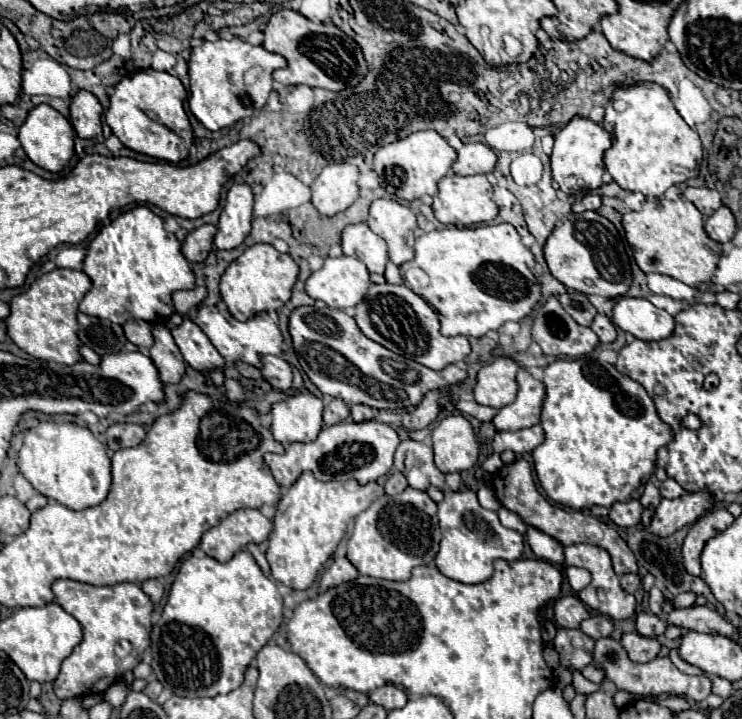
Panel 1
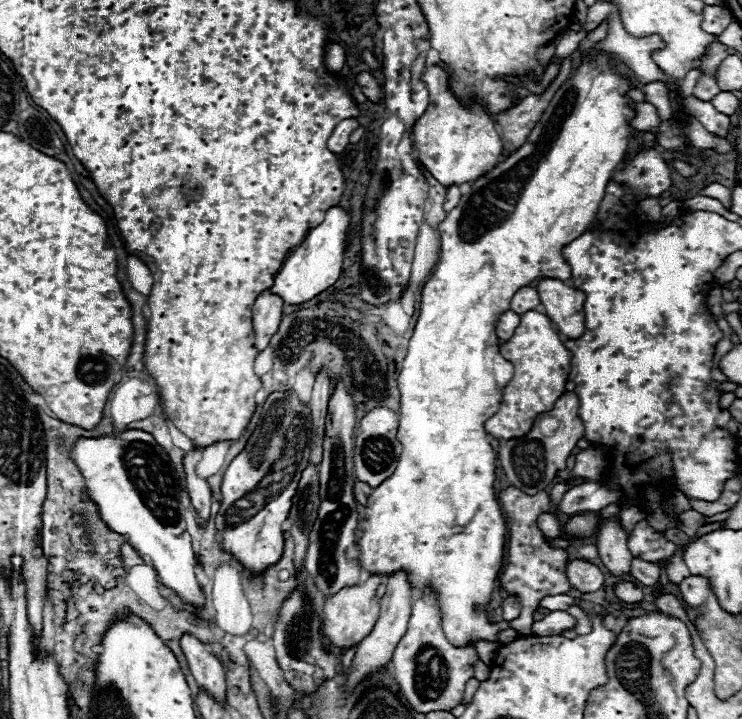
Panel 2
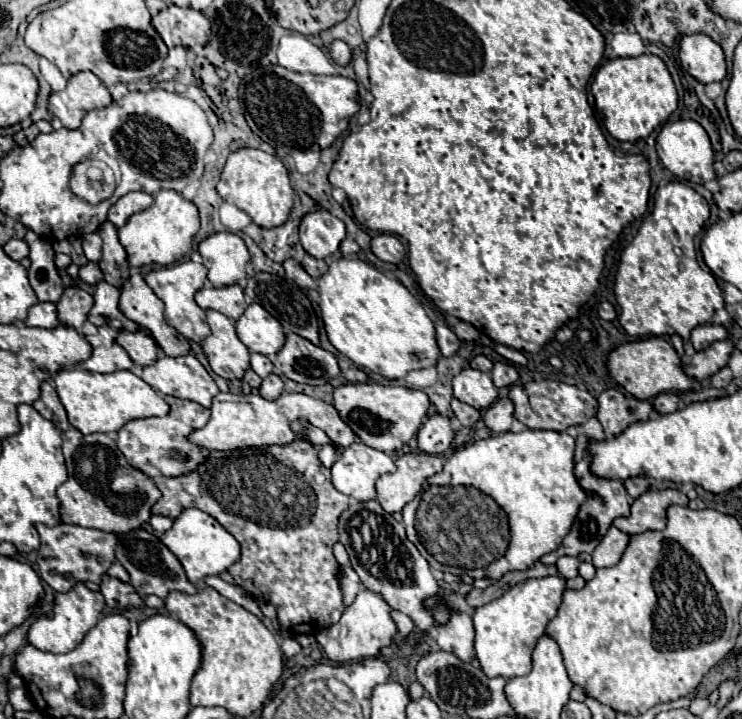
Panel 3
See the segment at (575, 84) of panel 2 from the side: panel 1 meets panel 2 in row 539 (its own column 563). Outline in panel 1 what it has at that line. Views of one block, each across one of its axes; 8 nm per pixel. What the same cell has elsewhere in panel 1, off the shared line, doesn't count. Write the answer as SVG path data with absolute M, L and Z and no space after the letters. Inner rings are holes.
M556 360L548 364L544 376L546 398L540 414L540 426L544 430L544 442L532 450L534 470L538 474L538 482L542 490L558 504L568 506L572 510L582 510L590 506L610 508L614 502L626 502L638 498L646 480L654 474L656 450L672 440L670 428L658 420L654 412L654 402L646 394L646 390L622 376L608 362L594 360Z

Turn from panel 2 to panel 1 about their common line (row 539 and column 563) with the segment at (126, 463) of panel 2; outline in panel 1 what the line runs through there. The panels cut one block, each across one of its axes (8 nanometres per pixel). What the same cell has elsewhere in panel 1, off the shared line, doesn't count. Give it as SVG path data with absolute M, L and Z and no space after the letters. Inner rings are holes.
M574 116L570 122L554 134L552 150L552 178L566 194L578 194L582 190L598 190L602 186L604 174L604 152L612 146L612 136L604 130L602 124L592 122L590 118Z

